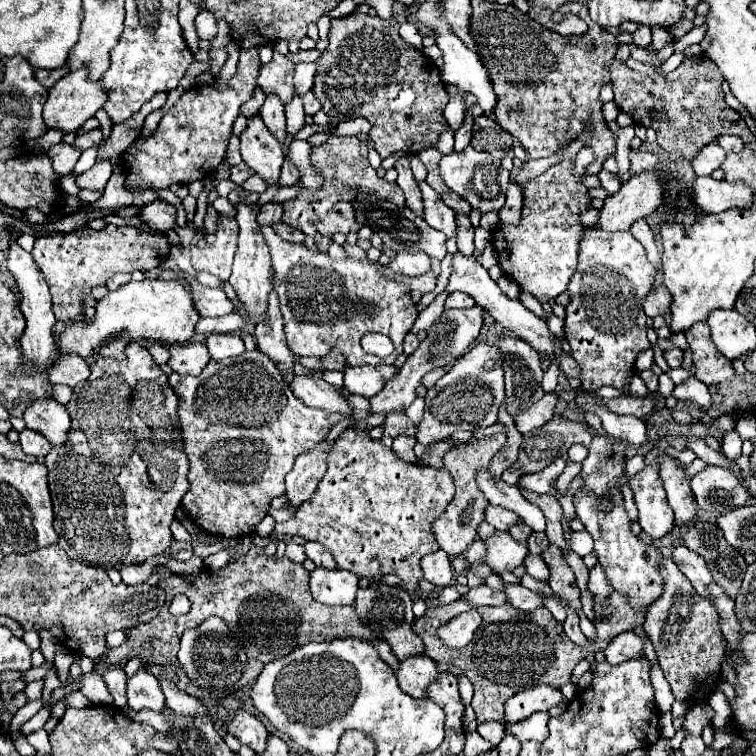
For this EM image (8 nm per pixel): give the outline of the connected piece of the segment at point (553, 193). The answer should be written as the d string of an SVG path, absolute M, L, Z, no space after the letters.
M572 160L558 162L550 166L544 174L530 180L524 186L524 208L522 208L522 220L518 226L506 226L498 224L494 230L494 246L500 256L500 266L506 272L506 276L512 276L524 292L534 294L540 304L552 302L558 294L562 294L576 272L576 258L580 248L580 236L584 232L584 226L580 224L580 212L588 210L590 196L586 194L586 186L582 184L582 176L572 174Z

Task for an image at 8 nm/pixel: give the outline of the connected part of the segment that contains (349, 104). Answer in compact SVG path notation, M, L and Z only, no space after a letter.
M350 14L338 20L332 20L330 28L330 44L316 60L318 76L314 76L314 96L318 96L322 110L326 112L332 126L344 122L348 118L364 116L370 124L370 138L376 144L376 152L380 158L390 156L392 152L418 154L426 148L434 148L438 136L448 128L442 110L448 104L448 92L444 82L440 80L440 72L434 72L434 64L428 56L414 50L408 42L404 42L398 34L396 20L382 20L380 16L368 14Z

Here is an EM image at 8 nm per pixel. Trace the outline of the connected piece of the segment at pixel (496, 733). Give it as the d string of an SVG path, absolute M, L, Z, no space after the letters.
M486 722L486 724L478 724L476 732L486 738L488 742L492 742L494 746L500 744L500 740L504 738L504 724L502 722Z

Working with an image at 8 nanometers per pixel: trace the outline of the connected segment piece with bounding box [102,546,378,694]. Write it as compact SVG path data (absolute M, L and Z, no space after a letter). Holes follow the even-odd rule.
M252 546L246 556L230 560L218 572L202 568L202 572L196 576L174 574L170 578L162 578L158 582L158 586L166 592L166 606L162 608L162 612L148 624L138 624L128 630L130 634L126 634L126 642L118 648L110 648L106 656L102 656L102 662L108 662L108 666L120 666L126 660L138 656L162 666L174 664L177 667L176 672L180 673L184 670L179 666L176 654L182 634L202 624L208 616L220 616L222 620L226 620L226 624L230 624L230 628L234 628L234 634L244 642L242 646L246 648L248 658L240 680L234 687L226 688L228 694L236 687L253 684L268 662L284 658L286 654L308 642L328 642L346 634L364 640L378 638L368 626L360 622L360 616L354 612L354 606L324 606L312 600L308 578L310 574L302 564L294 564L286 556L266 556L264 548L258 546ZM176 594L184 594L192 602L192 610L184 616L172 616L168 612L168 604ZM144 644L150 644L152 650L146 652Z

